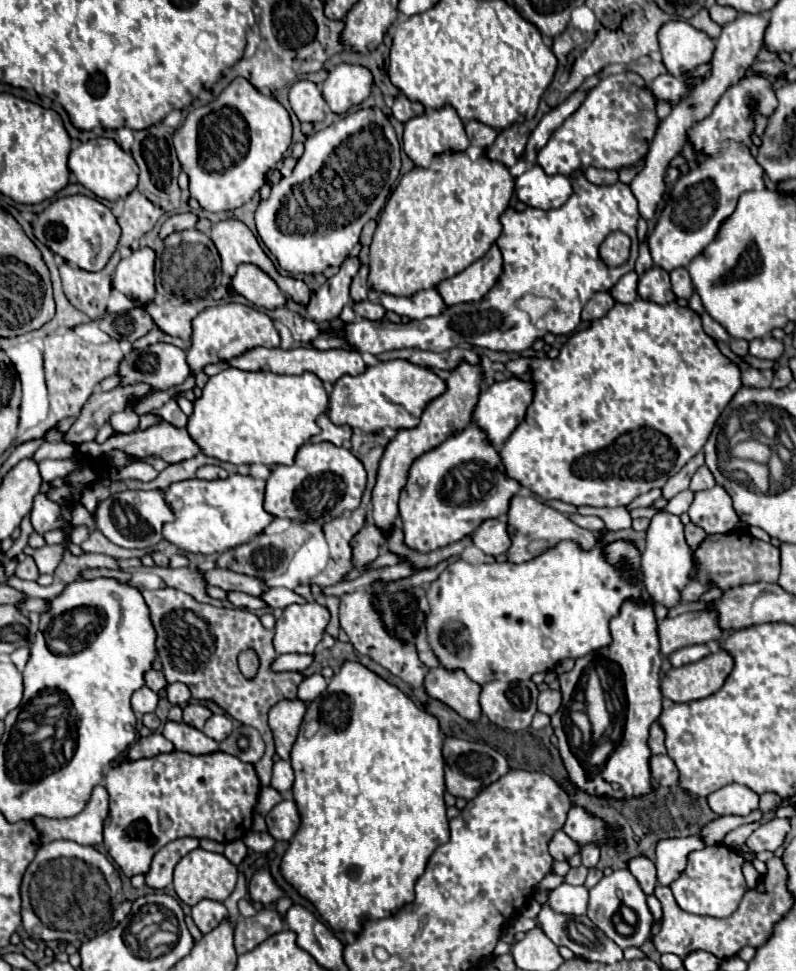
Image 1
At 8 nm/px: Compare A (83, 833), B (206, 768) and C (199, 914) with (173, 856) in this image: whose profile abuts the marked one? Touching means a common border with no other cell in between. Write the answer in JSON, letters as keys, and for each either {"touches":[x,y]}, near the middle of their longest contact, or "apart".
{"A":"apart","B":{"touches":[165,845]},"C":"apart"}

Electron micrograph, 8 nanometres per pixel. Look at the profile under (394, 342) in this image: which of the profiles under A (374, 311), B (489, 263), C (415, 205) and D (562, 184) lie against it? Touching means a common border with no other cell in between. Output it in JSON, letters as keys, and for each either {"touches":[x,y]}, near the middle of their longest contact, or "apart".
{"A":{"touches":[370,319]},"B":{"touches":[493,284]},"C":{"touches":[501,225]},"D":{"touches":[561,204]}}

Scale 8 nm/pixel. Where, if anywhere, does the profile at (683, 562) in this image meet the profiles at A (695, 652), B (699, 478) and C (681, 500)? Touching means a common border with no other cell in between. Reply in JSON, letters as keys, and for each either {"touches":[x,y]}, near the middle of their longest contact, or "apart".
{"A":"apart","B":"apart","C":{"touches":[671,512]}}

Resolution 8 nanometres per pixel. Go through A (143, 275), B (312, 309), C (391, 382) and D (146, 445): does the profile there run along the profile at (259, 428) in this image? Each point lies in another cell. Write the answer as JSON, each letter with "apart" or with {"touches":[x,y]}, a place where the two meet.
{"A":"apart","B":"apart","C":{"touches":[328,401]},"D":{"touches":[193,439]}}

